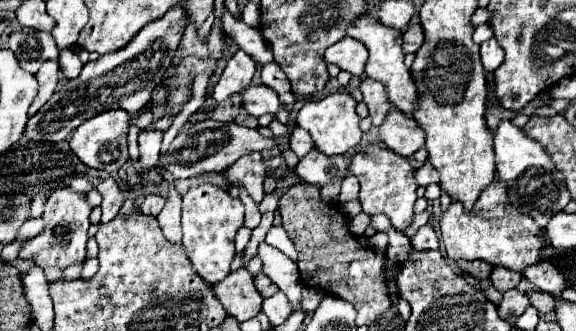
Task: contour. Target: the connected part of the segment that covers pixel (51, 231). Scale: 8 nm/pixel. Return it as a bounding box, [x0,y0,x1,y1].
[20,188,92,268]

